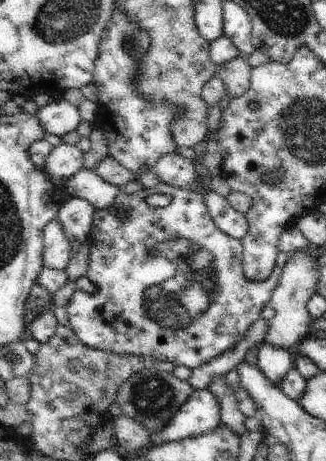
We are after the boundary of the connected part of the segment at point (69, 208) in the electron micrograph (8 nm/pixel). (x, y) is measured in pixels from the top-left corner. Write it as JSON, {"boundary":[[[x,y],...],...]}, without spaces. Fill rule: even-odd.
{"boundary":[[[73,197],[63,203],[57,216],[69,240],[89,242],[92,216],[95,211],[96,208],[87,199]]]}

